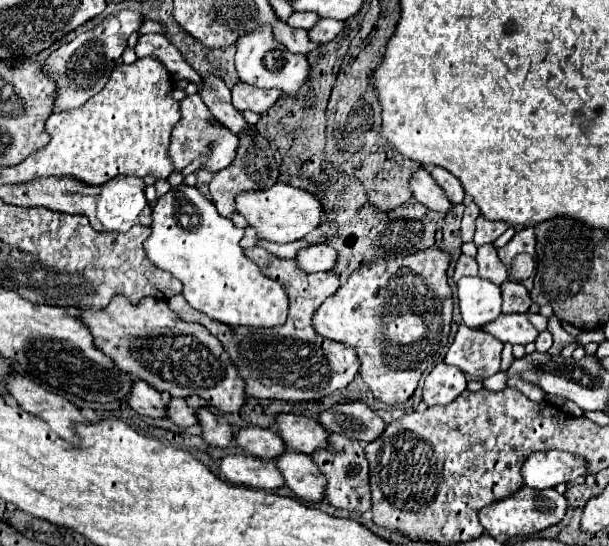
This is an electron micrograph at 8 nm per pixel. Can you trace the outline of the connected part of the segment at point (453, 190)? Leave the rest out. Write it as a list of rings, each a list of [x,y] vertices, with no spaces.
[[[433,166],[433,168],[431,168],[431,176],[433,176],[433,180],[443,188],[443,192],[447,194],[447,198],[449,198],[453,204],[457,204],[457,202],[461,202],[461,200],[465,198],[465,194],[461,196],[461,182],[459,182],[449,170],[445,170],[445,168],[441,168],[441,166]]]

